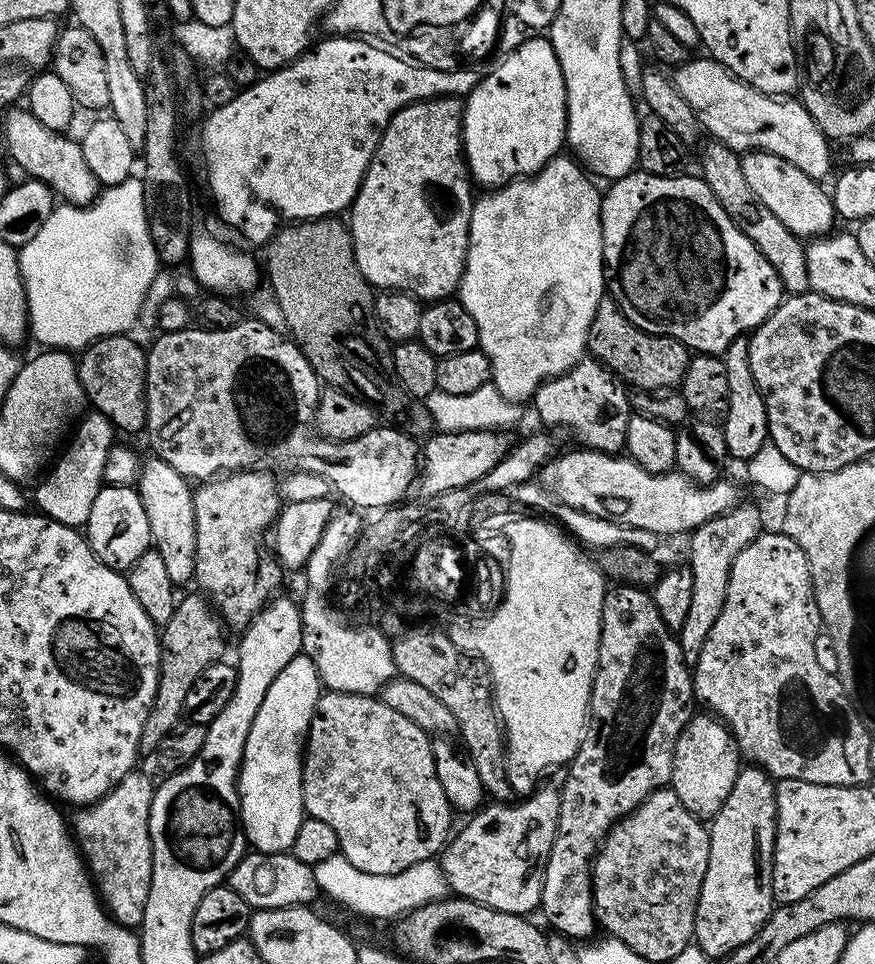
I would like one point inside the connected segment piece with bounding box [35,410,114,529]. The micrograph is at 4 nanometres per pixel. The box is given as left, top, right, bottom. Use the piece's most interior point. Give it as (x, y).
(68, 490)

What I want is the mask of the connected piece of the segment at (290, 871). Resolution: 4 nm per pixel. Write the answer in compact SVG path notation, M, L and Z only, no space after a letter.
M248 852L226 878L227 887L241 895L255 911L305 907L320 896L313 865L300 862L290 852Z

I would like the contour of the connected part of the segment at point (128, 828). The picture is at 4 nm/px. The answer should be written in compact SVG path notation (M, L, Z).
M134 770L118 786L114 786L101 800L81 807L80 812L70 820L70 828L74 833L74 843L84 857L89 876L96 886L96 891L112 919L133 930L139 929L142 914L146 910L146 894L150 894L150 878L152 871L152 843L150 842L150 806L152 805L153 781L148 781Z

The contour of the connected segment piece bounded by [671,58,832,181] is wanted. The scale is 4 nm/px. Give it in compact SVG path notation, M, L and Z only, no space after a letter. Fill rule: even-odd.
M689 58L671 73L672 85L690 102L701 129L713 141L739 152L769 152L793 166L802 174L823 181L832 168L830 141L816 125L806 106L796 98L771 96L742 82L729 68L711 58Z

